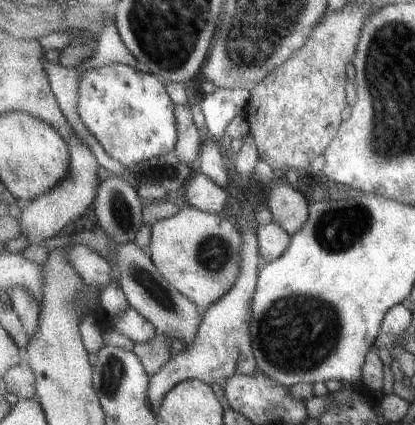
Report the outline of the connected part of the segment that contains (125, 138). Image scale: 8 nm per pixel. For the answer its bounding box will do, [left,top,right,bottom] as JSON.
[77,64,178,168]

